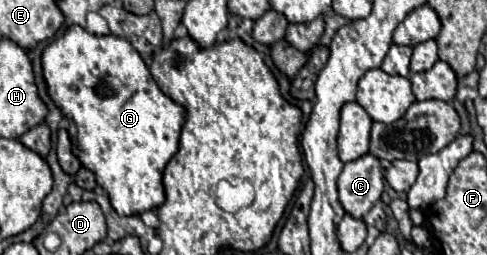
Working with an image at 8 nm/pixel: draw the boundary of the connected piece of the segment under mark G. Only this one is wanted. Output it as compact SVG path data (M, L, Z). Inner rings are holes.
M69 26L63 36L53 40L43 52L43 76L49 86L49 96L61 108L69 122L69 138L75 156L85 168L97 176L97 184L109 194L111 206L119 216L133 216L147 210L157 210L165 202L163 192L163 168L175 156L179 146L179 134L185 122L185 108L165 96L149 74L145 62L137 50L119 36L93 36L81 26ZM99 82L115 86L111 98L99 98L95 90Z

